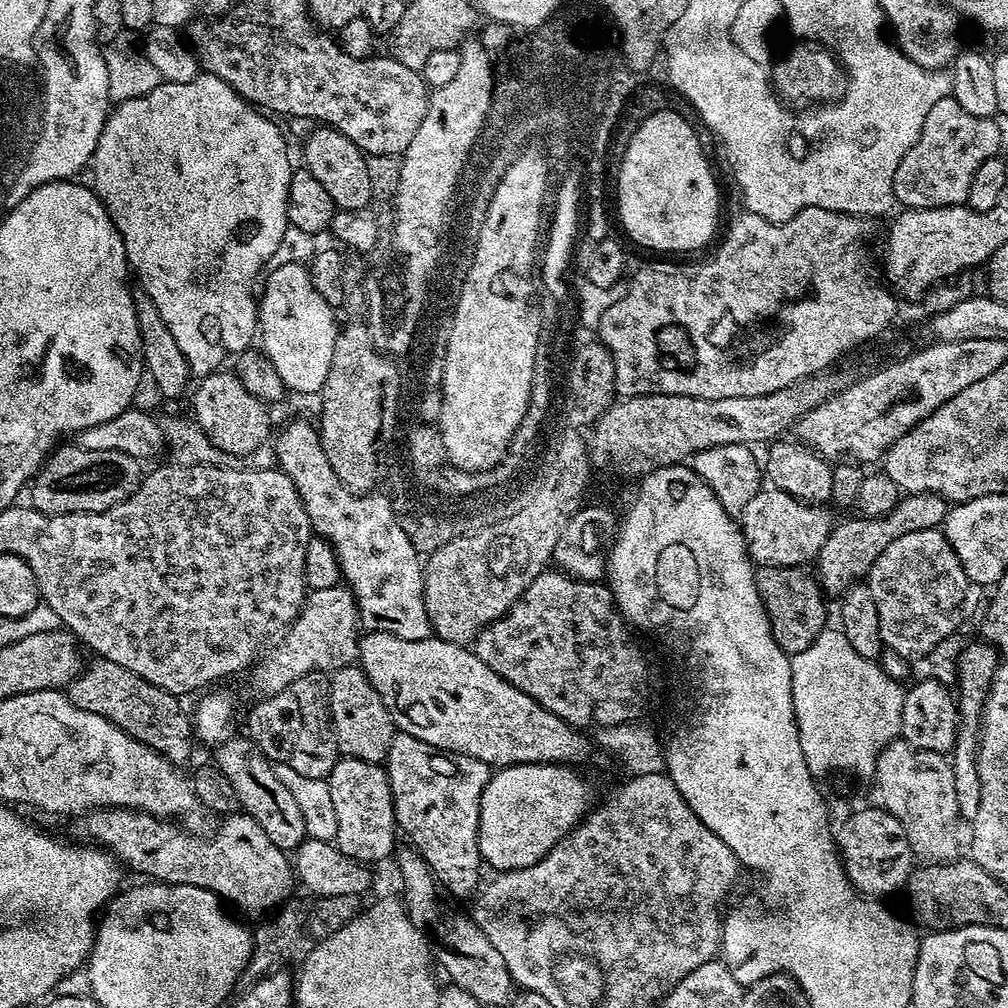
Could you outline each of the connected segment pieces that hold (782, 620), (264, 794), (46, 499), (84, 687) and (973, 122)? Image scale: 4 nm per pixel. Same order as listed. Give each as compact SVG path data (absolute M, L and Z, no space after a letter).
M757 567L756 589L771 623L772 636L779 648L789 656L806 650L826 630L829 601L821 589L819 579L807 567Z
M229 735L227 740L215 749L216 767L226 774L227 780L234 785L234 791L238 794L243 815L254 818L258 826L262 826L266 838L274 842L274 846L281 848L283 852L291 853L306 838L304 823L302 822L302 810L298 810L298 801L290 795L290 790L282 786L278 774L274 774L273 763L267 760L256 748L256 744L247 735Z
M75 442L61 443L40 465L39 472L31 481L30 489L34 492L32 507L47 516L105 512L138 490L142 479L140 464L137 457L122 454L122 450L86 450Z
M99 658L93 661L78 674L78 678L68 683L68 700L74 702L78 710L90 710L90 714L106 718L159 756L166 757L170 763L184 766L192 756L194 724L180 705L183 704L181 697L171 696L166 690L146 682L146 678L138 678L138 674L114 662Z
M952 96L942 98L938 102L934 102L930 114L926 114L926 122L922 122L922 130L918 134L918 138L914 142L914 146L910 146L910 150L906 150L906 158L902 158L902 162L898 162L898 170L894 174L894 186L892 194L897 205L909 208L949 208L955 204L967 205L968 195L970 194L970 182L974 182L974 174L978 171L978 166L982 166L982 162L987 160L995 160L1001 155L1000 143L1003 142L1004 136L1000 133L1000 128L996 125L997 121L992 118L978 118L974 114L970 114L967 110L962 110L962 106L958 106L958 102Z

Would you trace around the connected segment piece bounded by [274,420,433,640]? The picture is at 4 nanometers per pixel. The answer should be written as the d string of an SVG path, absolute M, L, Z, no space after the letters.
M292 420L284 429L275 437L274 447L276 452L276 461L281 472L284 472L290 478L290 482L294 482L294 486L298 490L298 494L302 498L302 502L306 506L306 514L312 523L313 533L321 540L327 540L331 544L336 557L340 563L340 574L343 583L352 592L353 598L356 600L356 610L360 614L360 627L361 629L370 632L385 632L386 634L394 634L398 638L410 638L411 640L427 640L433 635L432 627L428 621L428 615L424 609L424 570L422 567L421 553L416 551L415 546L410 542L410 538L406 536L404 530L399 526L396 521L396 512L392 509L391 499L387 495L376 496L377 494L357 494L351 492L350 489L344 487L344 484L338 478L338 474L334 474L334 470L330 466L330 458L326 458L326 450L322 450L320 445L320 434L315 423L307 424L304 420Z

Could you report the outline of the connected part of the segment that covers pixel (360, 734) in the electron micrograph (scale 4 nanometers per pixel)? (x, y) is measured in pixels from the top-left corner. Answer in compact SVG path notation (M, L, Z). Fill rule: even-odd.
M339 668L331 673L328 681L328 714L336 739L336 751L341 757L371 764L387 761L390 742L398 729L392 722L390 710L386 710L378 690L374 690L363 668Z

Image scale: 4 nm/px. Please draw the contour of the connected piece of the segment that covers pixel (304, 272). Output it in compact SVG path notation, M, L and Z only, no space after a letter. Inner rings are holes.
M288 264L282 266L281 269L274 271L274 274L263 281L264 293L258 296L258 340L261 340L262 350L270 358L270 362L274 362L274 370L276 376L282 378L285 389L289 393L292 392L316 392L319 393L323 389L326 382L326 374L330 374L330 358L334 358L334 342L338 331L338 323L336 324L336 316L333 305L326 302L326 298L322 298L322 294L318 294L318 290L314 290L314 282L312 281L311 271L304 264Z

